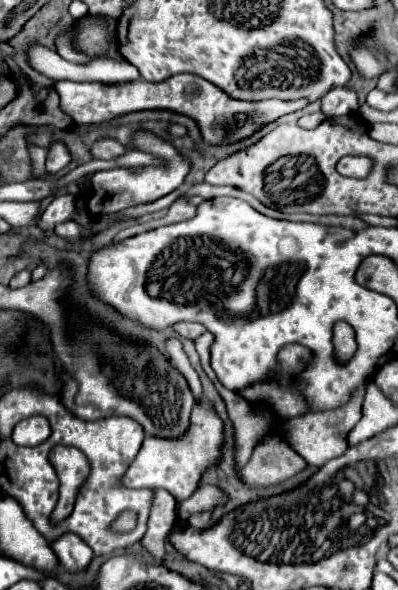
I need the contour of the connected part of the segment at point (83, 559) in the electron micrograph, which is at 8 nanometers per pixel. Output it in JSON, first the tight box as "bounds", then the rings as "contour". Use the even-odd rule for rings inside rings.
{"bounds":[52,532,94,572],"contour":[[[66,532],[60,538],[56,538],[52,542],[52,548],[54,548],[54,554],[58,556],[60,564],[64,564],[64,568],[72,570],[72,572],[84,570],[94,556],[92,548],[88,548],[84,544],[84,540],[74,532]]]}

